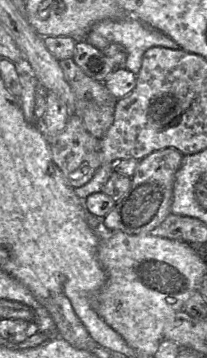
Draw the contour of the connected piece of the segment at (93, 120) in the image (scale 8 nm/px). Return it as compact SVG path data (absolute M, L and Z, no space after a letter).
M73 59L59 60L66 81L76 99L76 112L85 129L101 139L114 121L117 99L102 83L87 76Z

